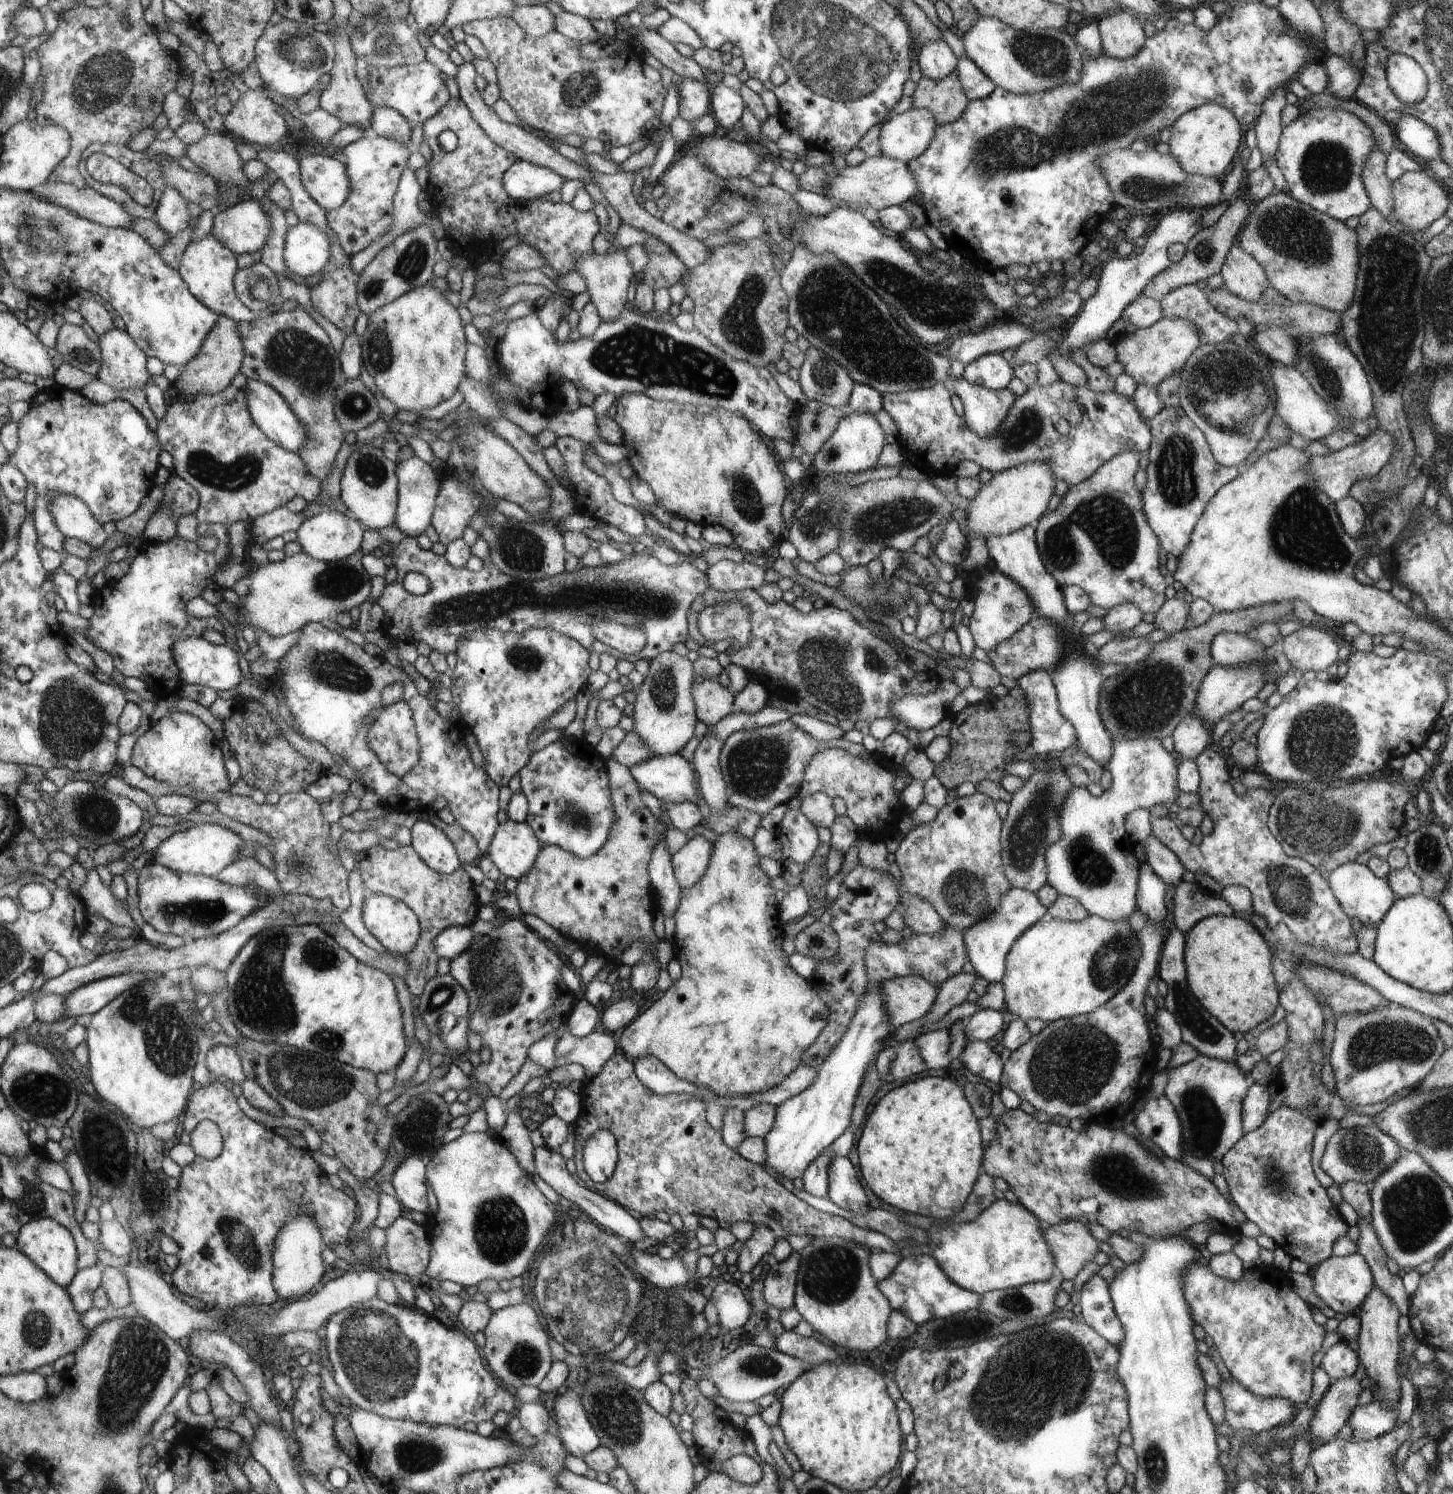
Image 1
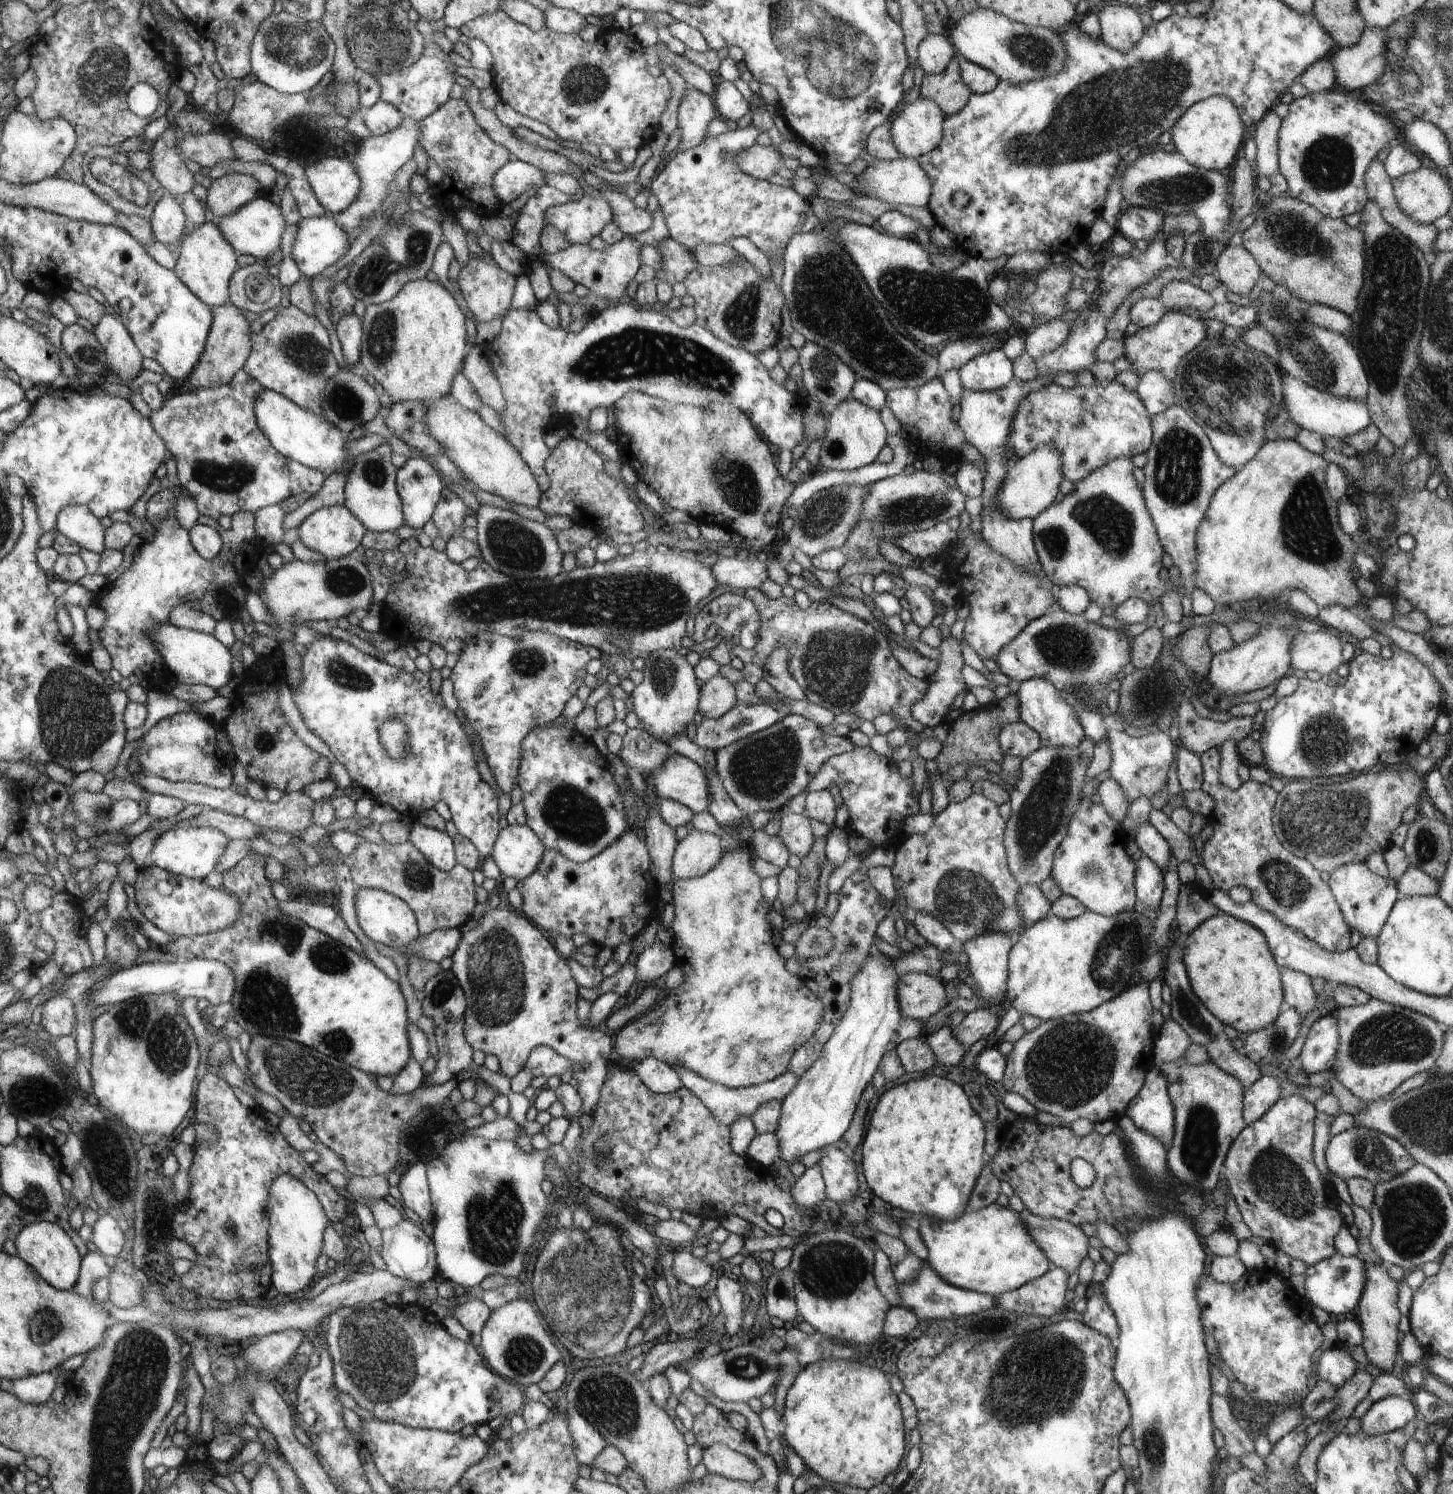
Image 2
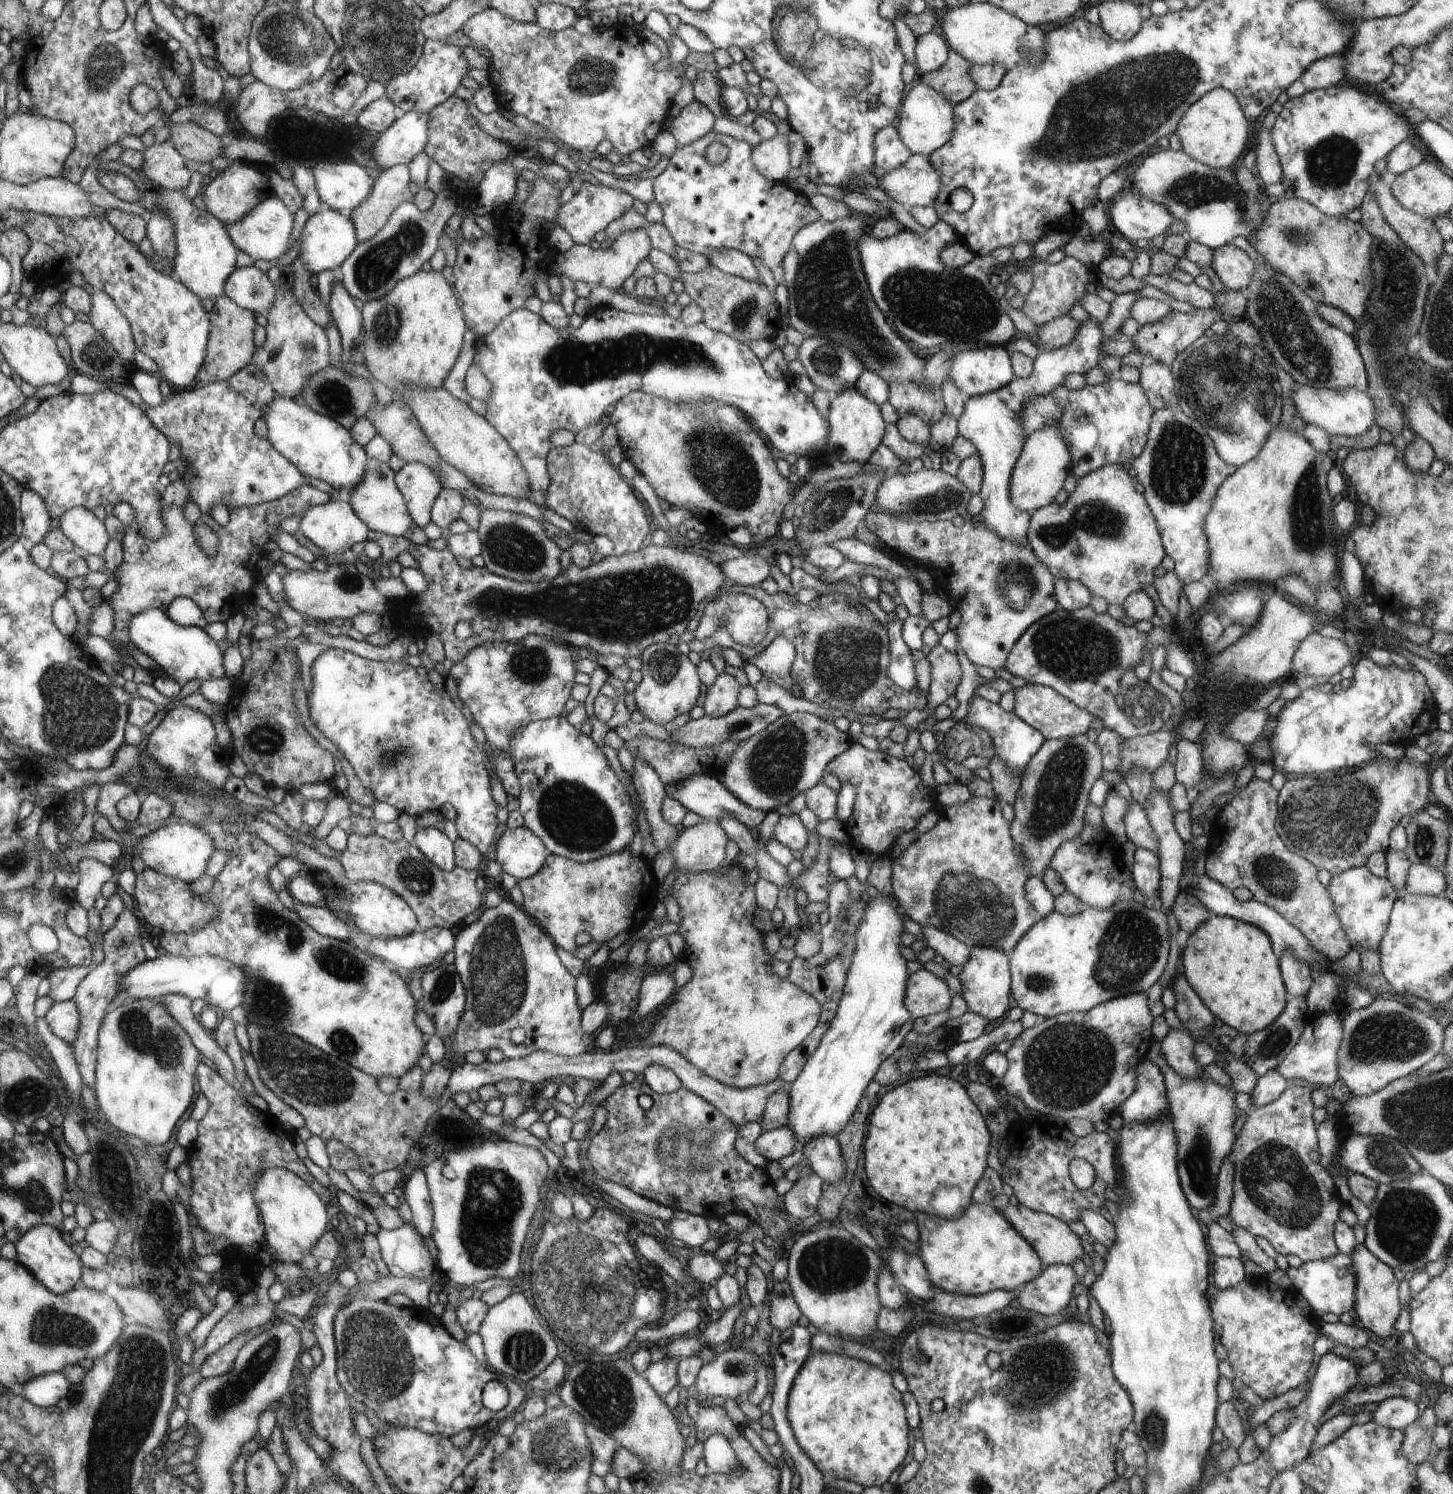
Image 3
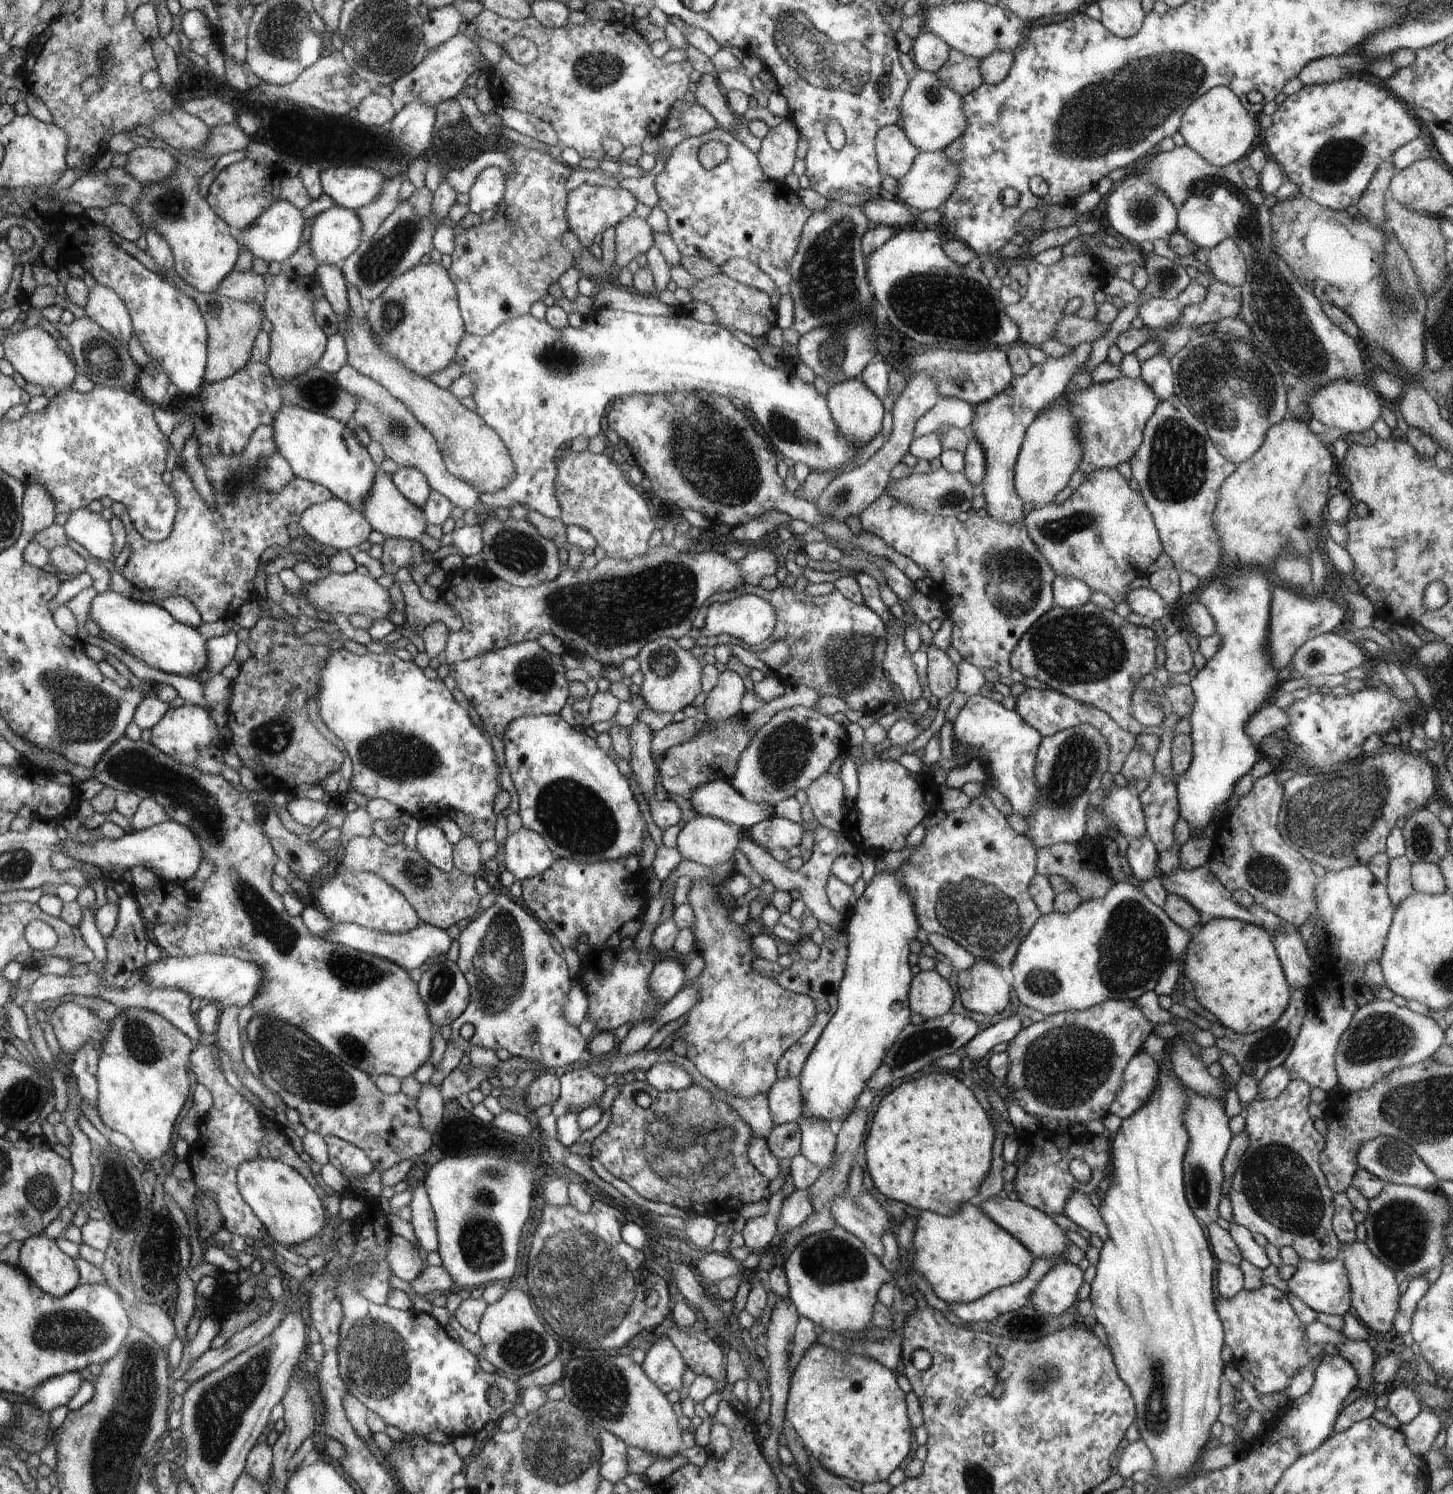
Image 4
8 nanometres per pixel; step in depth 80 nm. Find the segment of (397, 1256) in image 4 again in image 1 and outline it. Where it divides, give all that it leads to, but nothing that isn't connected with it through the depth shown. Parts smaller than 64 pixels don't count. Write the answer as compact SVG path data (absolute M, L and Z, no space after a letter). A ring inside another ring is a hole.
M400 1215L386 1229L385 1244L388 1257L388 1272L400 1274L415 1283L425 1273L429 1263L431 1244L427 1227L412 1222Z

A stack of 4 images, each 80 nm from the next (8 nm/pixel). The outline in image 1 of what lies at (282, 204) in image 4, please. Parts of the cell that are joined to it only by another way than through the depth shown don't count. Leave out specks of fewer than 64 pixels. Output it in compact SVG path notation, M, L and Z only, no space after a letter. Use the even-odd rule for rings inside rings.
M242 200L214 213L211 234L236 254L253 253L266 246L271 219L260 200Z

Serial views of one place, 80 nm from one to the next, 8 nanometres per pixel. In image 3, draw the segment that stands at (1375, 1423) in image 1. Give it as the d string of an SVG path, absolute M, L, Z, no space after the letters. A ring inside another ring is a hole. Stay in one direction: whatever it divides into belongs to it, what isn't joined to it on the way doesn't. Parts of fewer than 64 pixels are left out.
M1388 1397L1379 1402L1373 1421L1390 1430L1404 1430L1416 1422L1422 1413L1420 1402L1406 1397Z

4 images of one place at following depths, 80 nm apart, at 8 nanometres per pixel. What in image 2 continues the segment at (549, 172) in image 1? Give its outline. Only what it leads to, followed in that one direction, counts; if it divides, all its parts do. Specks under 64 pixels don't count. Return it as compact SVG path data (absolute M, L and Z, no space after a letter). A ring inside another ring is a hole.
M516 159L510 160L493 177L495 191L504 203L516 200L532 186L541 187L544 184L546 173L542 169Z

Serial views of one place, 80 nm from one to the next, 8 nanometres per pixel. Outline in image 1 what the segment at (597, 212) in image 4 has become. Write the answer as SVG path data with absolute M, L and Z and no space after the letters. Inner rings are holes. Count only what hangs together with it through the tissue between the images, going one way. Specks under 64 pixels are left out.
M451 97L451 100L435 114L423 122L423 141L431 148L431 157L427 160L426 168L429 172L425 197L433 204L438 220L446 229L461 233L470 241L470 251L484 251L490 253L497 244L510 236L521 237L523 242L540 252L540 256L553 267L558 275L565 275L575 270L576 255L585 255L594 252L591 241L599 232L598 218L594 212L581 212L572 207L572 203L552 203L552 201L526 199L519 201L507 194L503 185L503 174L515 165L519 158L498 146L482 127L474 120L462 98ZM444 130L452 130L458 138L458 146L451 152L445 152L438 142L438 136Z

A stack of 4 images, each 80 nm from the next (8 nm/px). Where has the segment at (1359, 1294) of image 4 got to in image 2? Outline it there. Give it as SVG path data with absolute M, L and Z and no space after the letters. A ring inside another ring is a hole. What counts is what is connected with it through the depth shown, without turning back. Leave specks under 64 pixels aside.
M1366 1263L1367 1284L1364 1287L1362 1296L1358 1303L1358 1320L1362 1329L1363 1339L1362 1348L1366 1353L1366 1358L1372 1366L1380 1368L1382 1374L1392 1374L1394 1360L1399 1350L1401 1334L1399 1332L1399 1320L1402 1315L1398 1311L1398 1286L1397 1282L1392 1279L1387 1272L1388 1266L1384 1264L1373 1265Z

